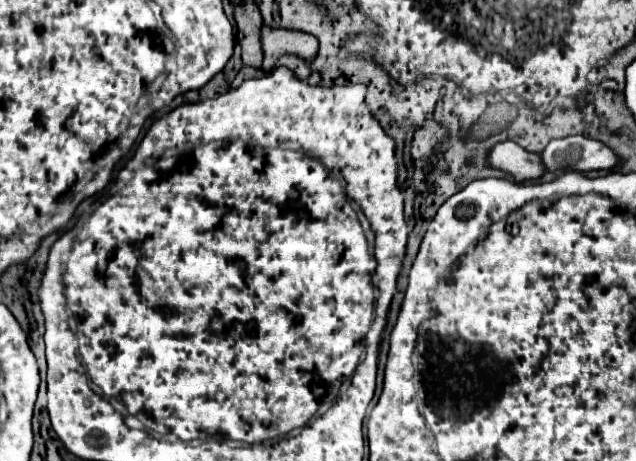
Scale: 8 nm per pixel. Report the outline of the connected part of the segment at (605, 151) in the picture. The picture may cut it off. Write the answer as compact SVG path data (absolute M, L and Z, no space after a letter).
M566 136L552 140L540 152L540 158L546 170L552 174L560 174L566 170L610 170L618 164L618 156L608 146L584 136Z

